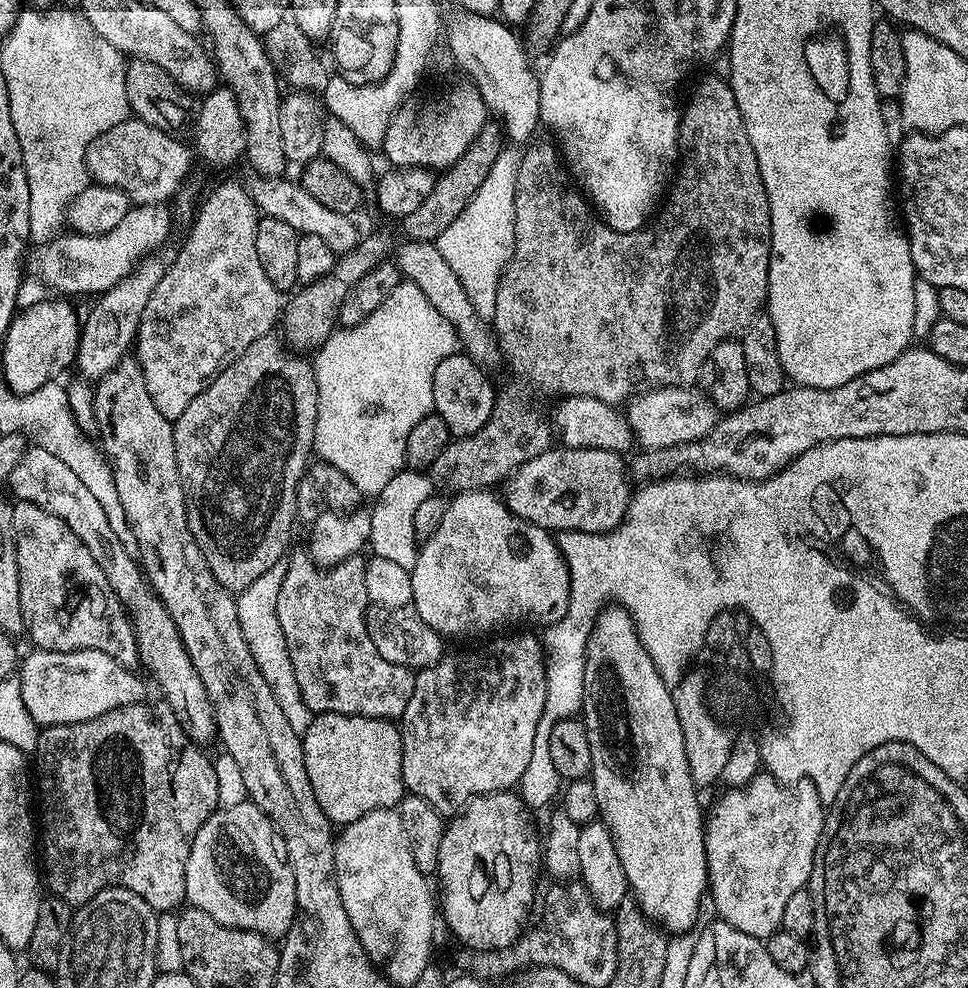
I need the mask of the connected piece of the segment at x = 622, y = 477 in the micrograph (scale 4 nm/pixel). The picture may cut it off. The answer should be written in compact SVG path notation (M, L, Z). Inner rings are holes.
M553 446L547 452L530 458L518 470L503 481L502 499L514 515L539 528L547 528L553 534L562 532L609 532L628 515L628 503L634 495L630 472L625 457L618 452L597 448L565 448Z

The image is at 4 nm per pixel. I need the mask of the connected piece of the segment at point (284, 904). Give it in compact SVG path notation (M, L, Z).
M251 802L232 804L228 808L221 807L219 810L213 812L211 818L196 831L196 837L190 850L190 858L186 862L186 890L184 891L184 898L191 907L210 914L210 918L214 918L214 922L218 922L227 928L250 930L269 938L283 938L287 936L293 922L296 921L294 874L292 872L292 865L288 863L287 859L282 855L281 849L278 847L278 833L270 817L264 813L263 808L259 808L258 805Z

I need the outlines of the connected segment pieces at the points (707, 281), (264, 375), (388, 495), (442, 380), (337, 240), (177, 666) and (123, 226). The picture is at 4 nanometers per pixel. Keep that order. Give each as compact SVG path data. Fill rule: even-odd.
M708 74L705 80L698 81L692 97L688 100L688 105L683 105L680 126L682 159L675 169L666 203L659 209L655 219L638 232L615 232L603 220L588 214L590 208L585 197L570 183L570 176L562 163L561 153L553 145L552 149L548 144L532 142L525 147L529 148L522 152L514 182L516 246L512 252L512 259L508 261L508 267L504 269L498 282L490 328L496 337L499 355L505 356L509 366L526 383L533 384L542 395L556 396L555 398L589 396L613 406L620 406L620 403L623 405L631 401L637 395L638 390L645 386L691 385L699 381L700 371L710 350L714 350L714 346L718 346L724 340L739 337L744 329L757 319L759 312L756 311L759 308L761 311L762 305L767 301L768 260L772 256L770 210L764 183L758 170L758 158L754 154L754 146L750 146L750 138L744 129L744 119L736 105L731 83L725 77L715 74Z
M279 335L258 338L246 346L237 360L212 377L208 387L196 395L172 424L176 469L180 472L184 506L188 509L188 529L198 542L209 570L226 592L244 592L274 562L285 559L292 526L297 521L297 488L308 470L317 422L315 367L305 360L290 351Z
M401 470L388 482L384 490L375 497L374 508L371 507L370 510L368 546L373 555L392 560L409 572L412 570L419 552L418 539L414 530L415 514L421 503L432 496L435 490L435 481L425 473L416 470Z
M457 350L453 356L442 358L438 370L434 370L433 409L435 415L446 422L449 433L453 437L473 436L482 426L488 424L492 417L492 407L498 399L498 392L492 389L483 367L471 360L463 351Z
M257 176L251 179L250 182L247 181L246 187L248 193L251 194L252 201L263 215L279 218L282 222L289 223L301 235L322 238L325 247L338 256L348 253L360 243L362 234L347 217L347 213L330 210L322 202L315 201L297 181L293 179L290 181L289 178Z
M112 542L104 550L89 550L89 552L96 564L102 568L106 586L122 602L120 604L131 620L141 667L144 666L152 672L155 682L164 694L163 701L178 718L187 736L198 745L208 745L207 743L218 734L215 708L209 700L200 672L193 666L192 656L185 649L176 622L170 618L169 611L166 610L159 595L152 590L141 565L130 558L120 542Z
M163 203L129 207L128 217L118 222L114 230L101 236L57 235L47 245L48 252L41 254L36 268L44 275L46 283L53 284L60 291L57 293L69 297L80 296L83 292L106 293L122 278L130 275L145 256L159 249L156 248L159 244L167 242L172 232L172 216L166 208Z

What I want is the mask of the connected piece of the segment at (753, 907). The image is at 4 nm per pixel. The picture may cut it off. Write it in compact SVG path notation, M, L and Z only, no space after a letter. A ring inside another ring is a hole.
M757 774L750 783L743 786L732 786L716 800L712 809L707 809L704 821L704 849L706 850L706 862L708 863L708 886L710 893L710 904L716 907L715 915L725 920L734 930L742 930L742 934L750 934L754 938L765 941L775 932L781 931L782 909L786 907L786 901L794 894L794 890L807 888L808 879L814 866L814 854L822 834L822 826L826 815L825 805L820 803L820 795L814 785L807 782L796 782L793 784L782 784L773 776Z

